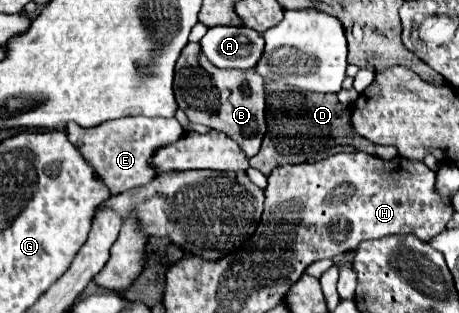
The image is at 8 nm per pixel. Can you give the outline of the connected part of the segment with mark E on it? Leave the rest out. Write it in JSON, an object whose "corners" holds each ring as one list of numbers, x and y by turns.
{"corners":[[119,118,93,128,83,130,75,122,67,124,69,140,79,148,87,162,97,170,97,174,107,182,111,194,121,194,125,190,143,186,155,178,155,170,149,166,151,154,167,144,177,142,183,136,183,128,175,118]]}

